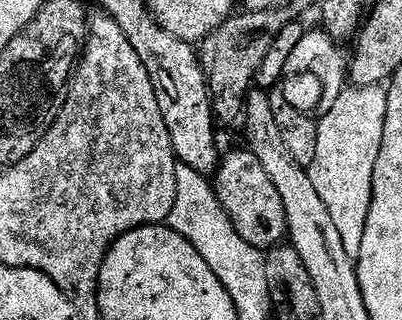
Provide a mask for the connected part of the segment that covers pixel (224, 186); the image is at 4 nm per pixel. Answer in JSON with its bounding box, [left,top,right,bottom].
[214,148,288,252]

